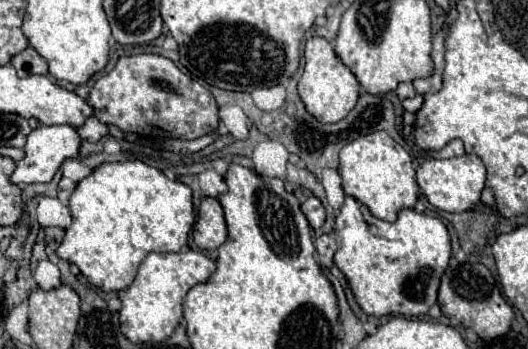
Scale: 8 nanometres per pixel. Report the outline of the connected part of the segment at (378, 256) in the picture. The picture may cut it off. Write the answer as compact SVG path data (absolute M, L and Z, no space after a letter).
M347 196L337 218L335 218L335 240L339 250L335 252L335 264L345 274L349 288L353 290L359 306L365 314L371 316L385 316L385 314L401 314L401 316L421 316L427 314L429 308L437 302L439 280L449 266L451 258L451 242L445 224L439 218L419 214L413 208L401 208L397 212L395 222L385 222L357 202L355 198Z

